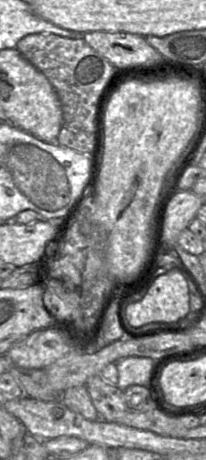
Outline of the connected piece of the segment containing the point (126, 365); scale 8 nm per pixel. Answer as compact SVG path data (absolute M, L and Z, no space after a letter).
M130 356L116 362L118 369L117 387L122 391L132 385L141 385L154 388L155 371L160 357L152 359L150 357Z

